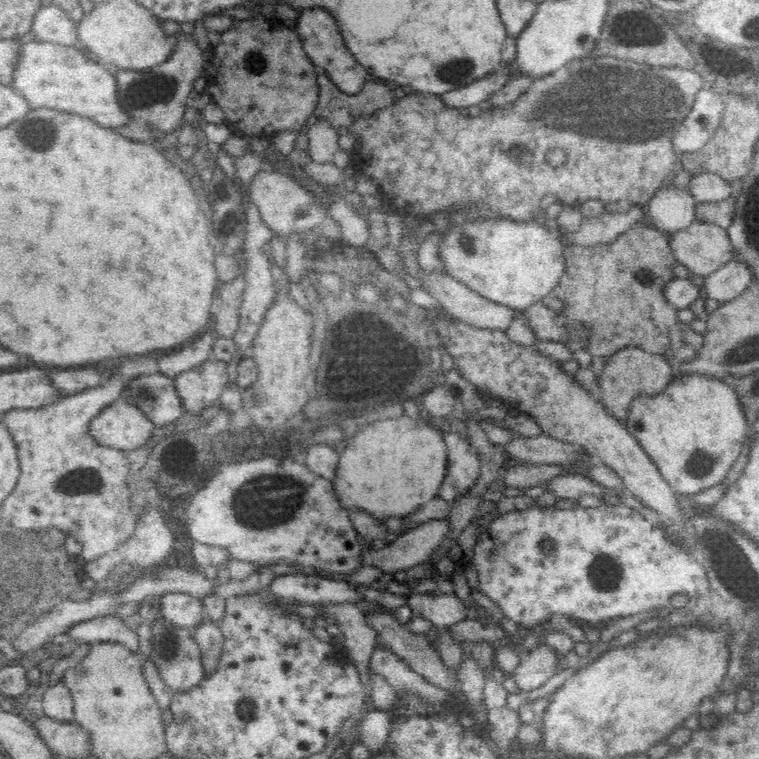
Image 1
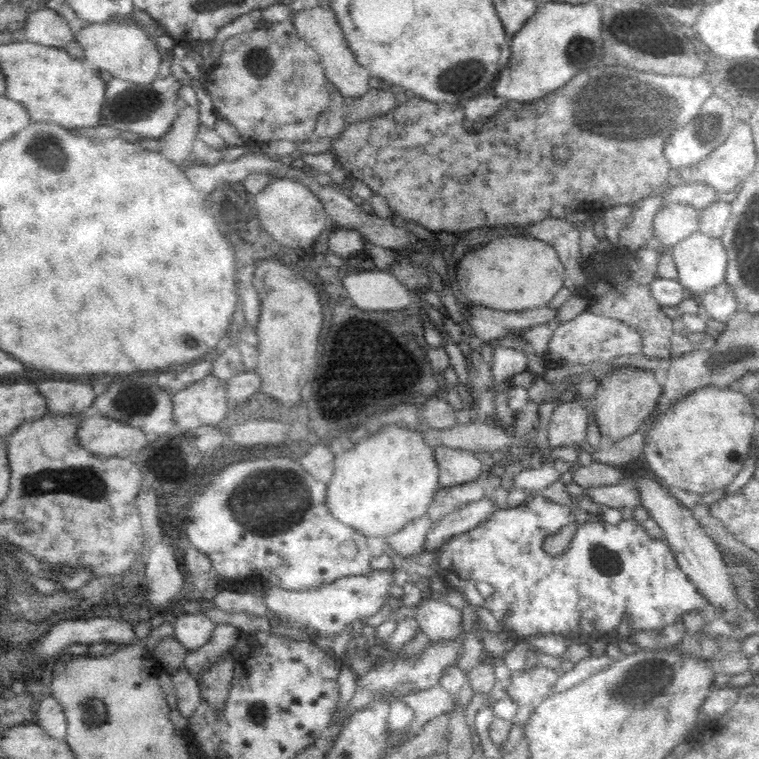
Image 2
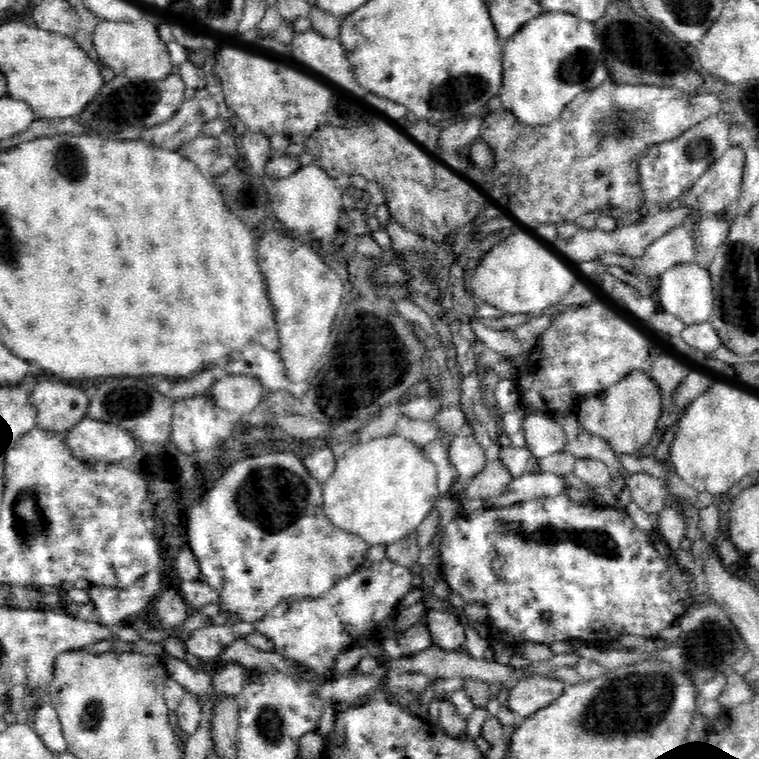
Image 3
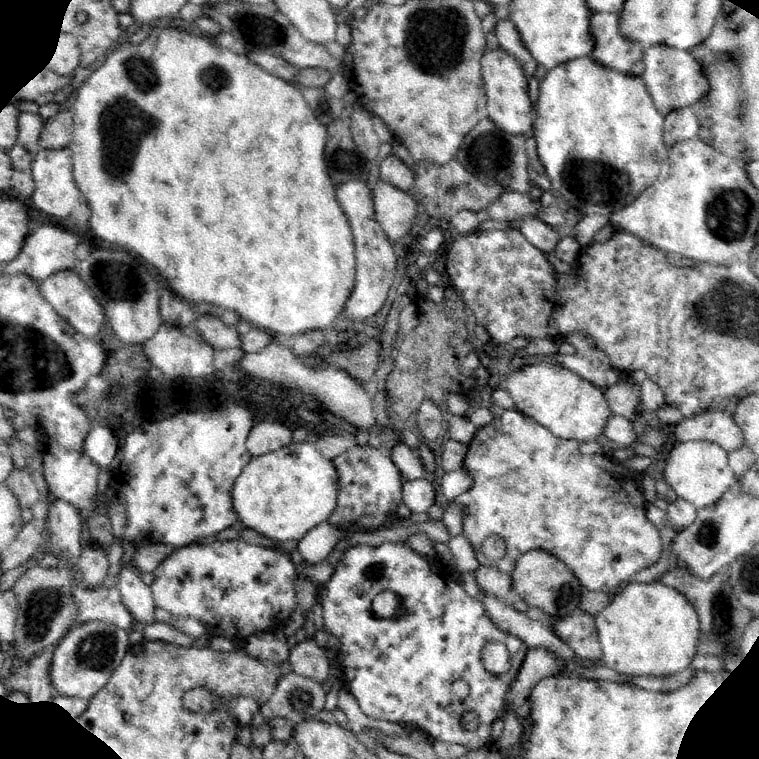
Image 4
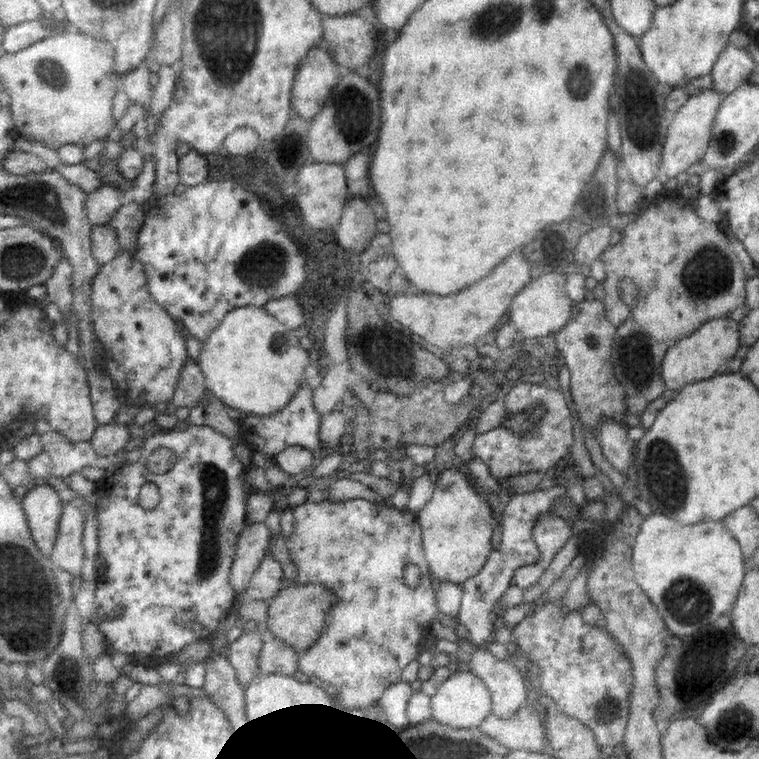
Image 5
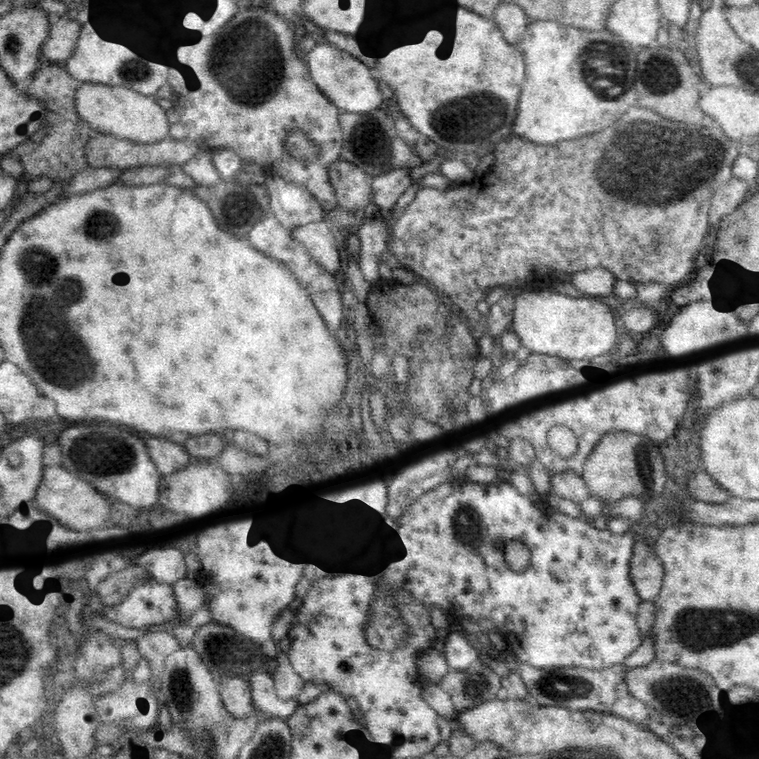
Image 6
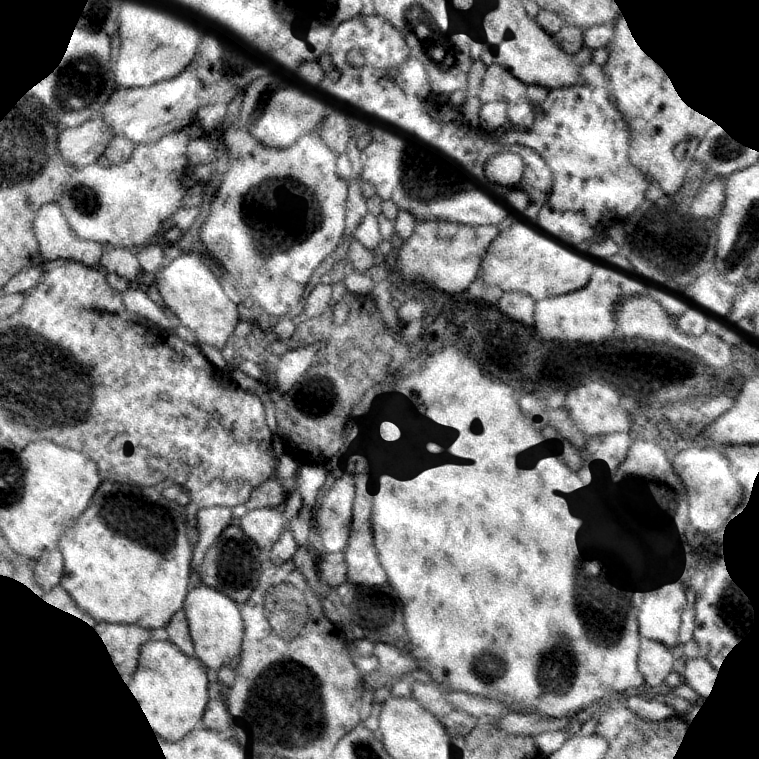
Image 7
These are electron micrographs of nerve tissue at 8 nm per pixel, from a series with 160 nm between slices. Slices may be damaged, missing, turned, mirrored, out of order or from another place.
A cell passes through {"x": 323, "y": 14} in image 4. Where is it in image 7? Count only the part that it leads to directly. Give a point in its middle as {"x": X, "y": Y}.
{"x": 414, "y": 737}

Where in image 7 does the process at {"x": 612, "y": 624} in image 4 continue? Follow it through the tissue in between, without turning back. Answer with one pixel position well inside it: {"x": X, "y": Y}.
{"x": 158, "y": 36}

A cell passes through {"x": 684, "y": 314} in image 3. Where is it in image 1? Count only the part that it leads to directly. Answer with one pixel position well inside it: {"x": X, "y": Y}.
{"x": 704, "y": 248}

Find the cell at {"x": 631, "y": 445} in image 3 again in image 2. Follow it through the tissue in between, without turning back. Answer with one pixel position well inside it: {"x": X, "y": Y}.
{"x": 626, "y": 398}

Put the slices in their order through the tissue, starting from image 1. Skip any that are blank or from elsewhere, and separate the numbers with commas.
1, 2, 3, 5, 4, 6, 7

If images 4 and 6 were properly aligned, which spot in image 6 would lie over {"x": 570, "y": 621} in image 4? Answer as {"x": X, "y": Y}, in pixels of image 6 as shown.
{"x": 663, "y": 477}

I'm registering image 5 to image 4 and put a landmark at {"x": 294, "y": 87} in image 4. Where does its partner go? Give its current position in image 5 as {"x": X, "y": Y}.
{"x": 597, "y": 165}

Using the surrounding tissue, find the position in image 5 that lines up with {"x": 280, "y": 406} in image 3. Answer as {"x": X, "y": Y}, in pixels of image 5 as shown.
{"x": 352, "y": 276}

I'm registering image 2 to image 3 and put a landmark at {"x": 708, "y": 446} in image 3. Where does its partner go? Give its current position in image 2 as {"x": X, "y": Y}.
{"x": 701, "y": 457}

